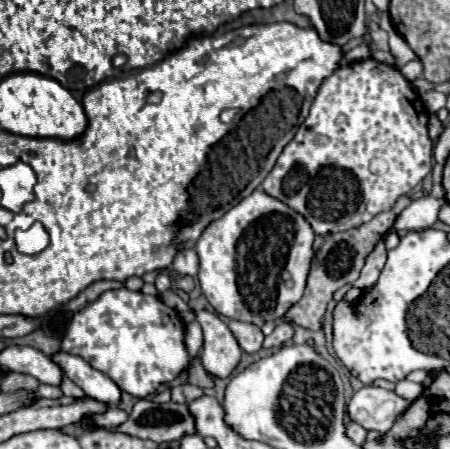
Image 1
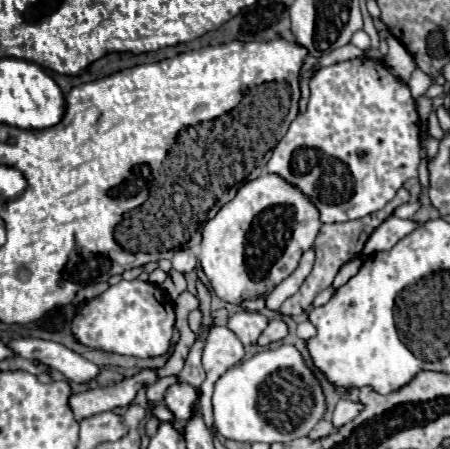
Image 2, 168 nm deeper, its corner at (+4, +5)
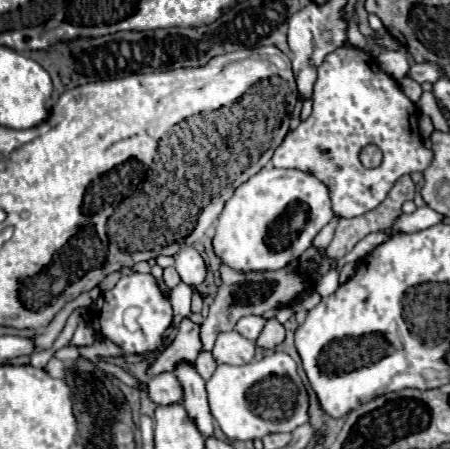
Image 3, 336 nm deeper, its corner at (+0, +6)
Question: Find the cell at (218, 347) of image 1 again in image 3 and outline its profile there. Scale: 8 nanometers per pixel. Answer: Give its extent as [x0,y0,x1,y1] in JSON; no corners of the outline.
[213,331,255,365]

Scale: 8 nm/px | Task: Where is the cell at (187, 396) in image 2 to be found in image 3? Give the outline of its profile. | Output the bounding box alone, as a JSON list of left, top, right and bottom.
[145,371,181,405]

